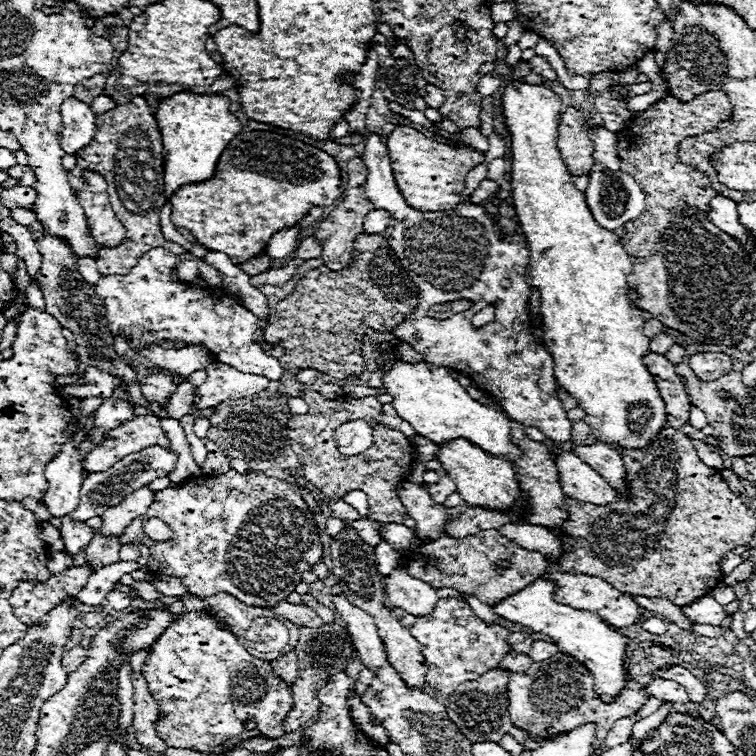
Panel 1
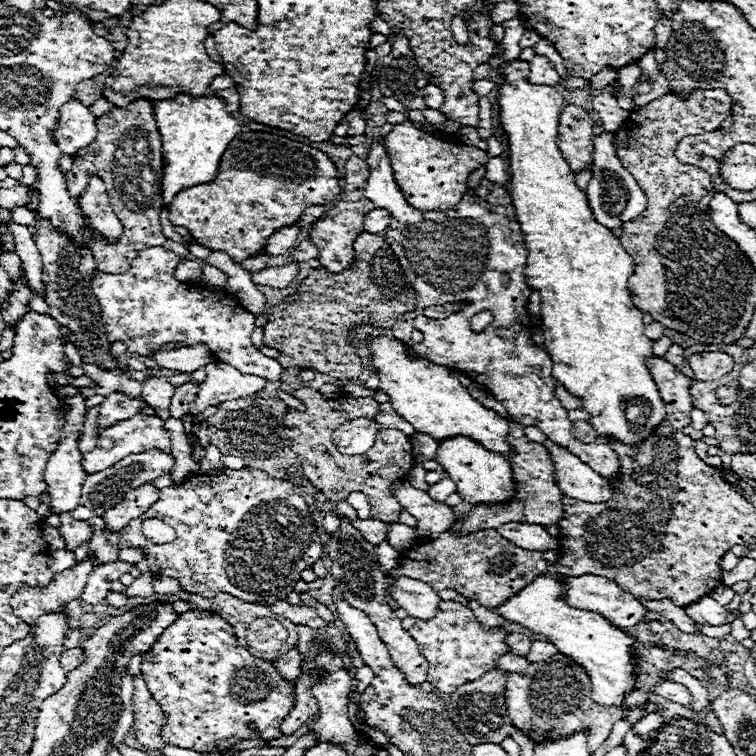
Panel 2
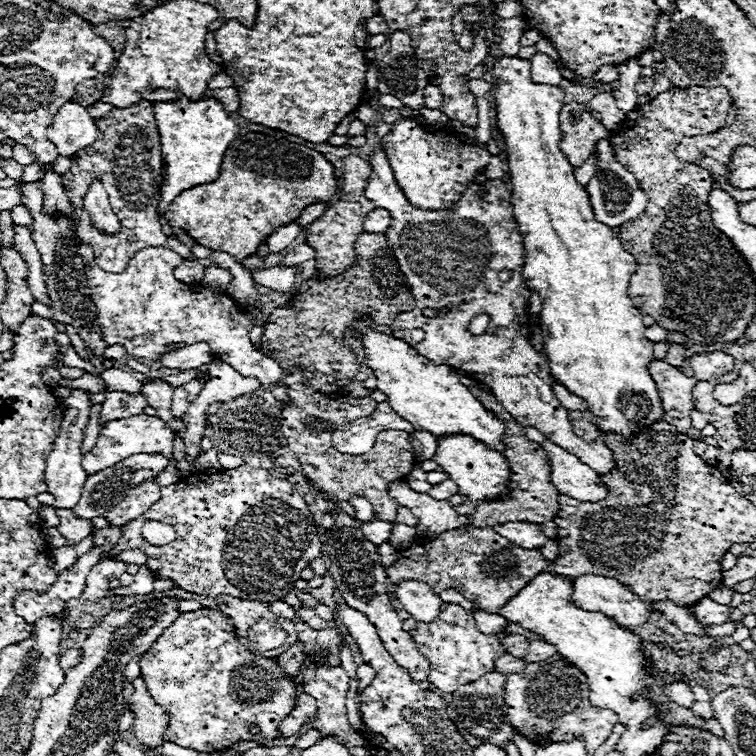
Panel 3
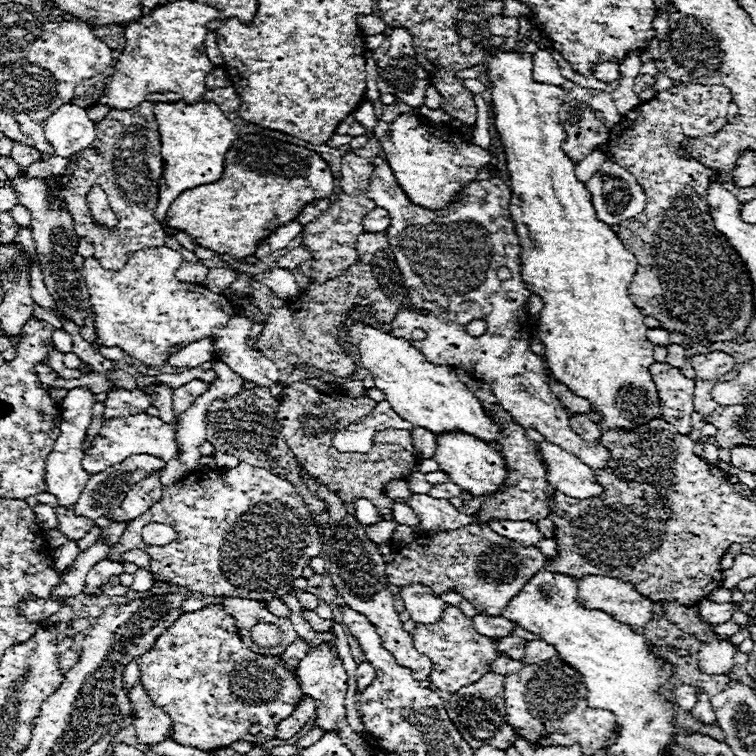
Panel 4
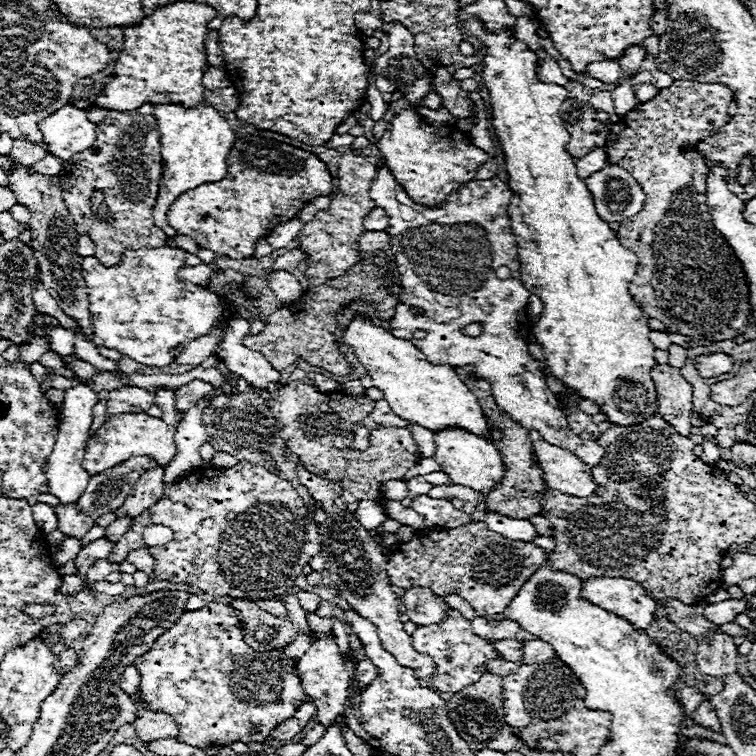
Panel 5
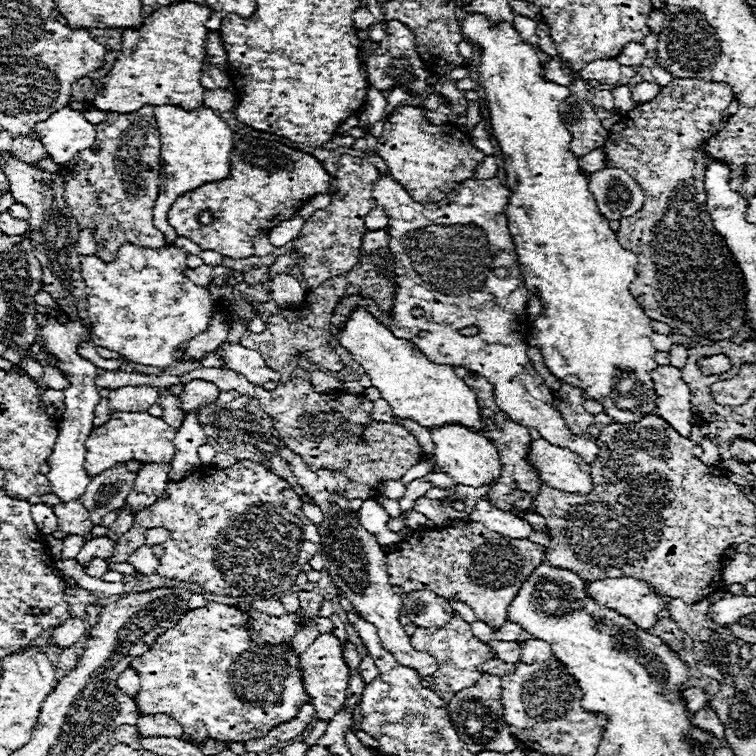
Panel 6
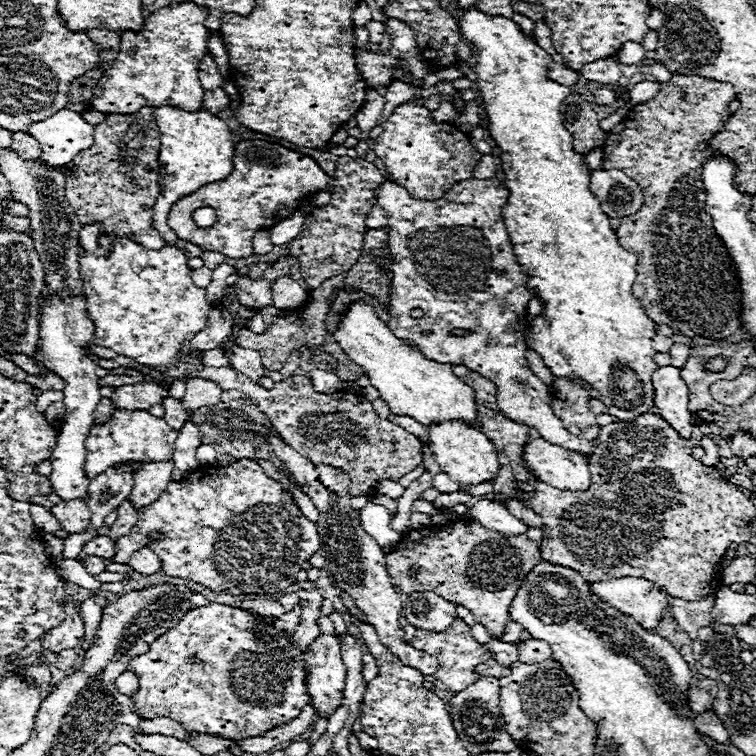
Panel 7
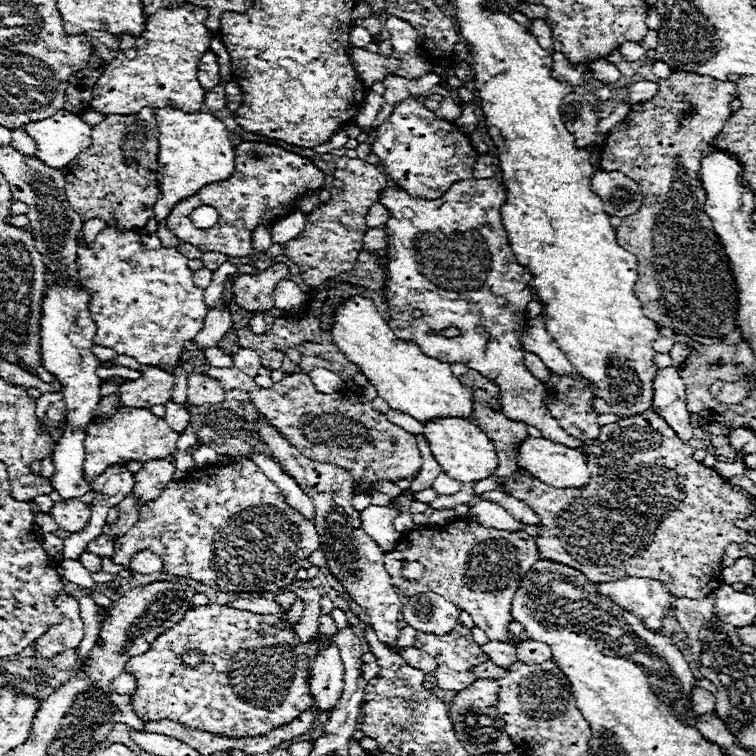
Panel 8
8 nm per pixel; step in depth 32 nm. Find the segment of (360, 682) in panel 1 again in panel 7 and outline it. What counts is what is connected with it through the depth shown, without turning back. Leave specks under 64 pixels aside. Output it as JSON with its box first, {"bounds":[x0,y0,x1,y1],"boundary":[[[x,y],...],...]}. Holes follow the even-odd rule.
{"bounds":[362,654,378,682],"boundary":[[[364,654],[364,658],[362,658],[362,676],[366,682],[370,682],[372,678],[378,676],[378,666],[376,666],[376,660],[372,654]]]}

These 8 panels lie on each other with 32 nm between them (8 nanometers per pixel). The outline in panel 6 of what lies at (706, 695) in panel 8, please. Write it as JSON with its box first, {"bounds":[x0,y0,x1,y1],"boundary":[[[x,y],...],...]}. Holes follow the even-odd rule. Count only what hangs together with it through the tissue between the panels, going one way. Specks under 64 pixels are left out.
{"bounds":[684,688,712,712],"boundary":[[[688,688],[688,690],[684,690],[684,700],[688,702],[688,710],[692,710],[692,712],[698,712],[704,706],[710,706],[710,698],[712,696],[706,694],[700,688]]]}

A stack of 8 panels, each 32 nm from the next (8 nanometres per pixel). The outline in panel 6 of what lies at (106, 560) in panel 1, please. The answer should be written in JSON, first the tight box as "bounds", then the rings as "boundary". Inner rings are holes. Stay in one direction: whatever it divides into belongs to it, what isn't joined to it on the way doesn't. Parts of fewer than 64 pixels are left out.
{"bounds":[106,504,136,542],"boundary":[[[124,504],[124,506],[120,508],[120,512],[118,512],[116,522],[114,522],[112,526],[108,526],[108,534],[106,534],[106,536],[116,542],[116,538],[120,538],[122,534],[126,534],[126,532],[132,528],[134,522],[136,522],[136,516],[134,516],[132,510]]]}

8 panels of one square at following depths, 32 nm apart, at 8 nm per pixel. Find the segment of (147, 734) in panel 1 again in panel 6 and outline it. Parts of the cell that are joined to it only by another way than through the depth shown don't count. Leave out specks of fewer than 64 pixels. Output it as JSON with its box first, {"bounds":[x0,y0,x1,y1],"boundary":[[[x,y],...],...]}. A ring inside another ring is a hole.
{"bounds":[136,714,184,738],"boundary":[[[166,714],[140,716],[136,728],[138,728],[138,734],[144,734],[144,736],[176,736],[176,738],[184,736],[182,726]]]}

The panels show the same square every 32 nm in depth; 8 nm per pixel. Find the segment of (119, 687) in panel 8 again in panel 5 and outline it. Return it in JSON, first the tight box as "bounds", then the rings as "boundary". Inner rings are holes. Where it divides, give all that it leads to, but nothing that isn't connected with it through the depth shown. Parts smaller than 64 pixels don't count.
{"bounds":[120,666,140,694],"boundary":[[[128,666],[126,672],[120,676],[120,688],[126,692],[126,694],[132,694],[138,690],[138,682],[140,682],[140,676],[138,676],[138,670],[134,666]]]}

